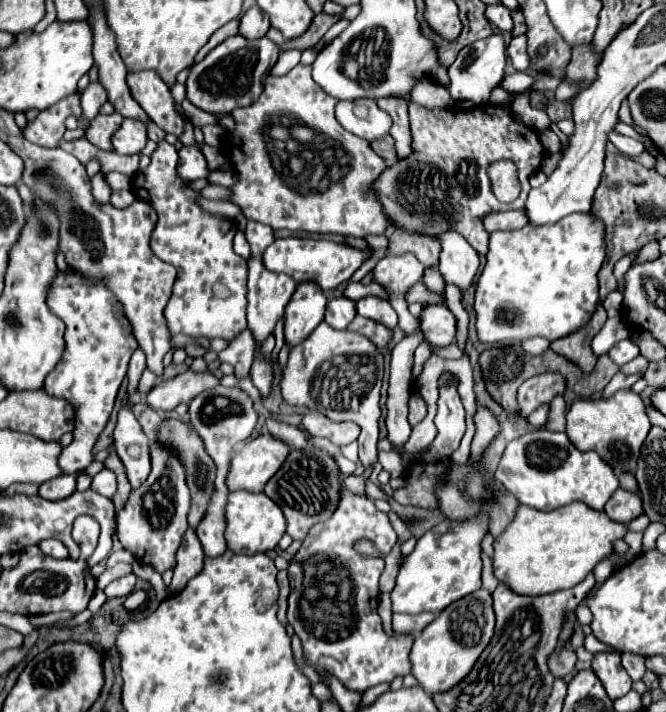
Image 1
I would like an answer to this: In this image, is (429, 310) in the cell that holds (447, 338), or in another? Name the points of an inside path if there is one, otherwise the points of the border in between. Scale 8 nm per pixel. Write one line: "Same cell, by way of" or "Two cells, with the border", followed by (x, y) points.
Same cell, by way of (444, 324)

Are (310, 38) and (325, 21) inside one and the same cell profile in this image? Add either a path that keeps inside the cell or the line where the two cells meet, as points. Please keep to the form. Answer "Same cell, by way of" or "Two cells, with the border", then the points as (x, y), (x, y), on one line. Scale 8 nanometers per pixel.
Same cell, by way of (320, 31)

